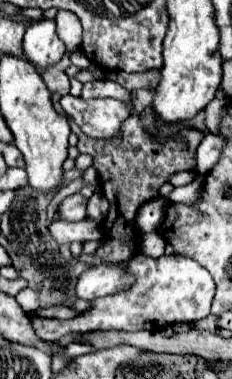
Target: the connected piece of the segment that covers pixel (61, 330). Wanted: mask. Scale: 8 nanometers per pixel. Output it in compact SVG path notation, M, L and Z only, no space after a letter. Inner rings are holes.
M134 256L128 264L128 272L134 274L136 284L130 290L118 292L116 296L106 296L94 302L94 308L88 312L72 318L72 320L58 320L58 318L42 318L38 314L30 316L32 328L38 338L46 342L58 342L62 336L70 332L88 332L96 328L104 330L162 330L176 322L198 322L210 314L210 304L214 298L214 280L206 268L202 268L196 260L186 256Z

